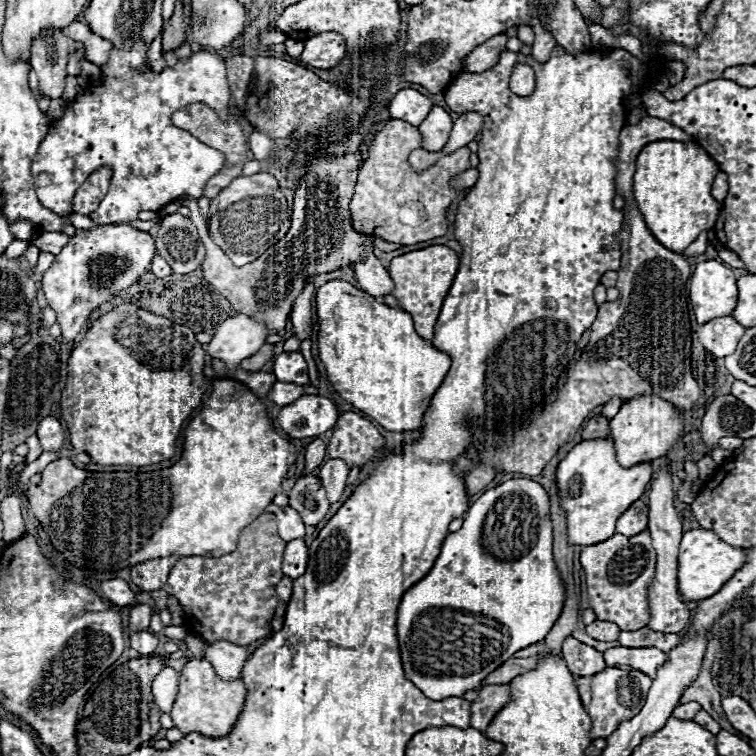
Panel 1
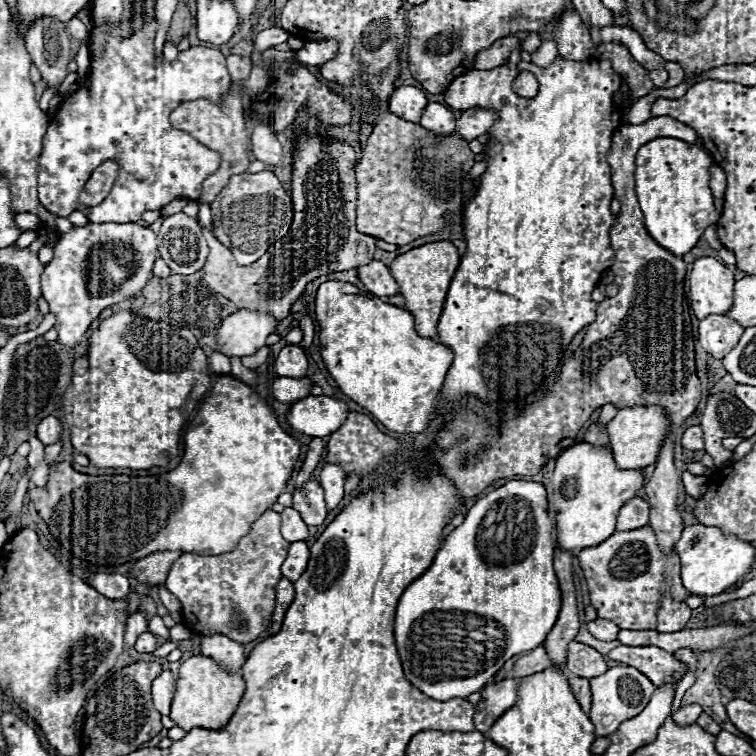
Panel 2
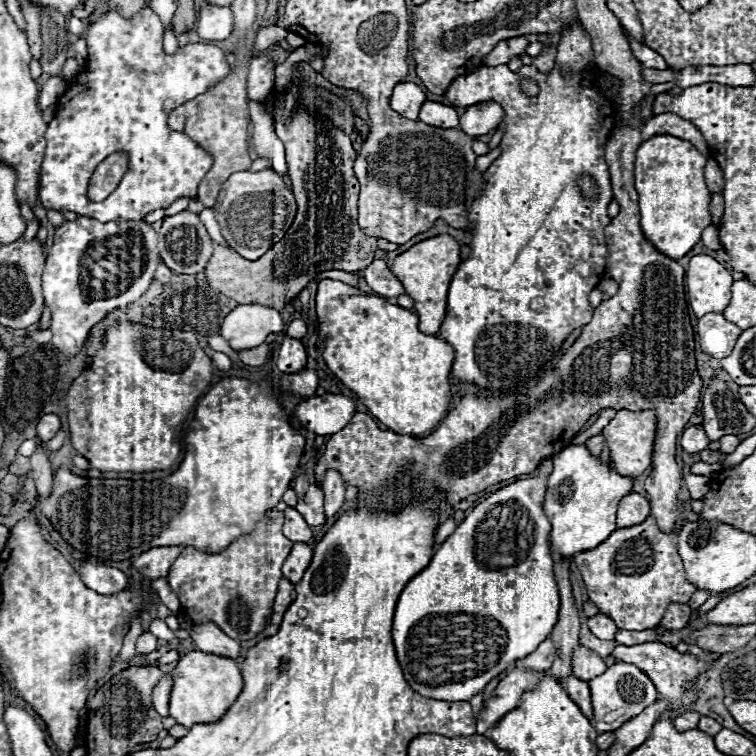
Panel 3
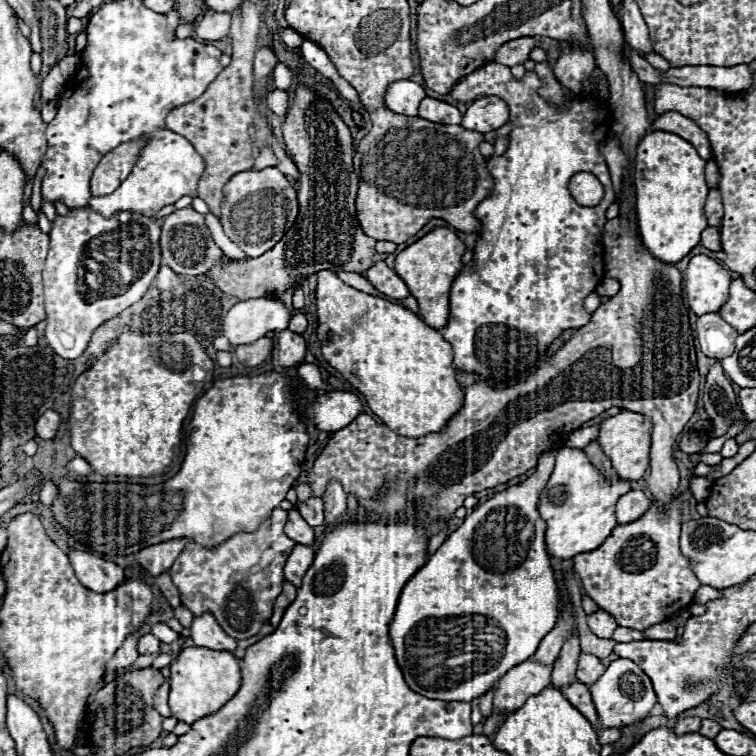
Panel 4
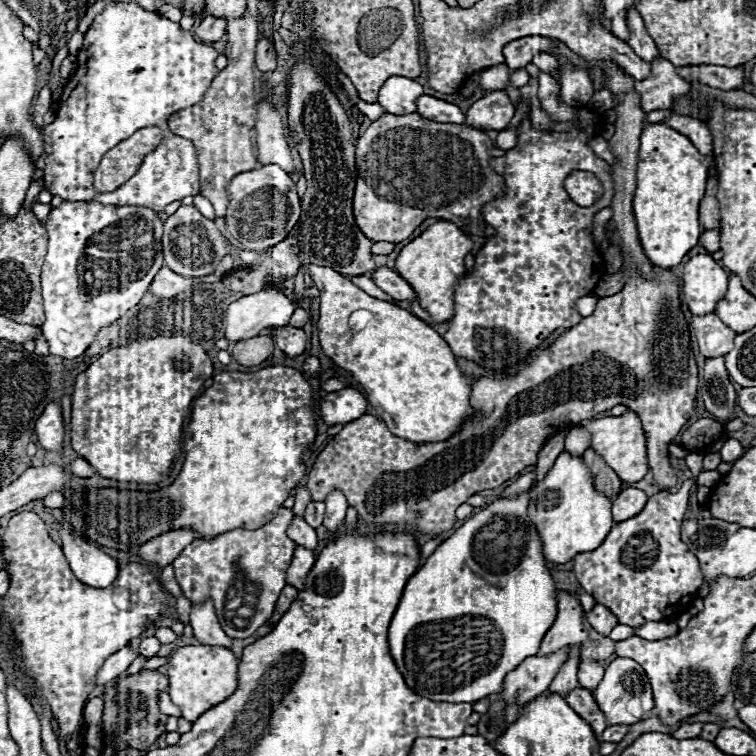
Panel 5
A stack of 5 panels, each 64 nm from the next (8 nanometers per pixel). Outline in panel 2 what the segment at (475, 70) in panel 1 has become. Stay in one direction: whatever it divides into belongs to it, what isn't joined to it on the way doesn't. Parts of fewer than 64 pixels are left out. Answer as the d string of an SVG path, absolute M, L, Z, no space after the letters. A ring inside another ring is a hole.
M508 36L508 38L498 38L492 46L488 46L488 50L480 50L474 56L474 68L476 70L490 70L500 66L512 52L514 46L520 44L520 38L516 36Z

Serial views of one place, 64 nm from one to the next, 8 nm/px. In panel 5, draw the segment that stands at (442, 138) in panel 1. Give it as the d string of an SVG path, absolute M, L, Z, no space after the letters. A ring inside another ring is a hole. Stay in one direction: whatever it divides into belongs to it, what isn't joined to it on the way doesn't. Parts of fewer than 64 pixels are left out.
M422 94L416 104L418 104L418 114L424 116L424 118L428 118L428 120L434 120L434 122L450 122L450 124L464 124L466 122L462 110L456 104L438 100L434 96Z

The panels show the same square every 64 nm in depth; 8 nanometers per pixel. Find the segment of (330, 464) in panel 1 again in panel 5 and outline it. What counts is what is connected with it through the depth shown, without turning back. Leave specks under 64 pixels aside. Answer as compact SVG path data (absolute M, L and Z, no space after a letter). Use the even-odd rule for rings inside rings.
M332 490L324 502L326 502L324 526L326 526L326 530L336 532L342 526L344 516L346 516L346 508L348 508L346 498L344 498L344 494L340 494L340 490Z

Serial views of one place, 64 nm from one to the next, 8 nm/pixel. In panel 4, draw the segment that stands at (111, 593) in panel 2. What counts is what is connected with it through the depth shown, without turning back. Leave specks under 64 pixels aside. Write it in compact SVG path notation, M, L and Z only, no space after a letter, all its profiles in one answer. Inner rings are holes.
M76 546L70 548L68 558L76 570L78 580L90 590L110 592L116 586L120 586L120 582L124 582L124 570L114 562L104 560L102 554Z

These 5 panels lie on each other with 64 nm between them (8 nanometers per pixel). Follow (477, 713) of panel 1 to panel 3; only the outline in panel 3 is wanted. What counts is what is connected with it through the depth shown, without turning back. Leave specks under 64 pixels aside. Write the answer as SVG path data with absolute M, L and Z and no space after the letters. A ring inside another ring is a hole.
M514 668L494 688L492 696L486 700L486 708L480 710L478 720L476 720L476 732L484 734L488 728L492 728L496 724L496 720L500 720L506 712L514 710L520 704L522 692L526 692L528 688L532 690L536 686L538 678L542 678L542 676L544 676L544 672L526 672L522 668Z

